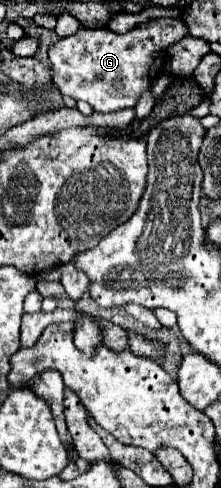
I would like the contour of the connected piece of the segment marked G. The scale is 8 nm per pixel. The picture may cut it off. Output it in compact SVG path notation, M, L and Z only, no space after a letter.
M151 19L135 29L119 35L111 29L85 29L75 35L59 39L51 51L53 81L63 95L75 101L87 101L97 113L113 113L119 109L135 107L141 93L149 89L151 81L163 69L167 59L167 47L187 35L187 27L181 19Z

